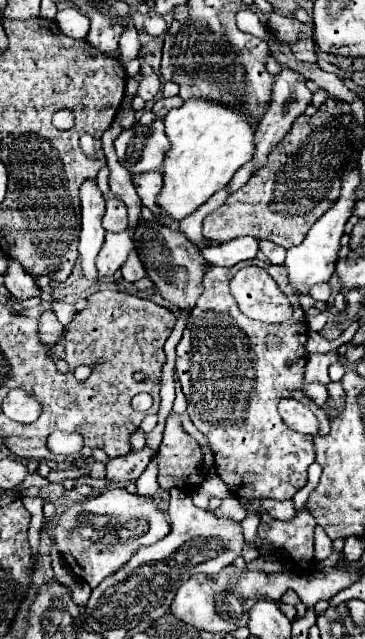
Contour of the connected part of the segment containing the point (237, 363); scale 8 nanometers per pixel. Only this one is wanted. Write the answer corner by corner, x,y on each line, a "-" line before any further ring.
205,264
203,294
199,296
195,308
189,312
183,338
177,344
175,370
179,374
183,394
187,398
187,414
191,416
191,422
209,438
215,454
217,474
231,488
231,492
237,496
287,500
293,498
293,494
307,484
307,468
315,460
315,452
313,436
299,434
285,426
285,422
277,414
279,400
295,398
303,402
309,410
313,410
319,420
319,434
329,434
329,418
319,406
313,406
313,402
301,394
303,370
307,362
307,318
299,306
299,298
295,294
289,296
291,302
297,306
293,306
293,316
291,320
283,322
283,326
271,326
257,320
249,320
239,312
237,302
229,292
229,280
239,270
241,264
231,268

